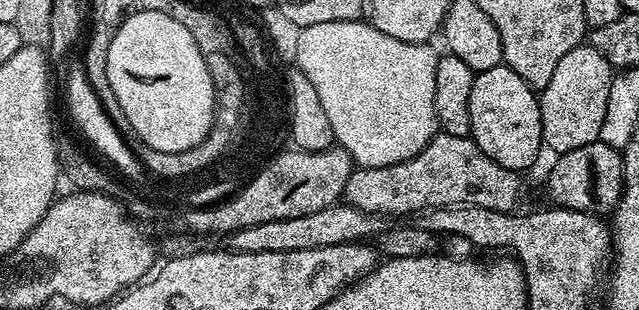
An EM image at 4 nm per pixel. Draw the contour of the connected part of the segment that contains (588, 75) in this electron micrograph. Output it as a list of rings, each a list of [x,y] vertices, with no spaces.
[[[590,43],[580,44],[561,58],[553,78],[549,78],[549,86],[538,93],[543,143],[548,149],[562,154],[577,150],[577,146],[589,146],[599,139],[601,126],[605,122],[612,75],[611,63]]]

